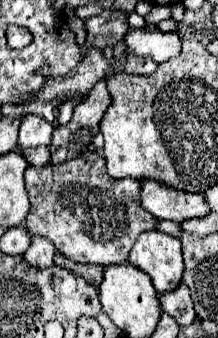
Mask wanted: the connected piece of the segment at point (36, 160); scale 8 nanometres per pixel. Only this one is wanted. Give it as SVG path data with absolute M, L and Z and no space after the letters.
M37 146L37 148L25 148L21 150L23 158L31 164L31 166L45 166L49 164L49 148L47 146Z

